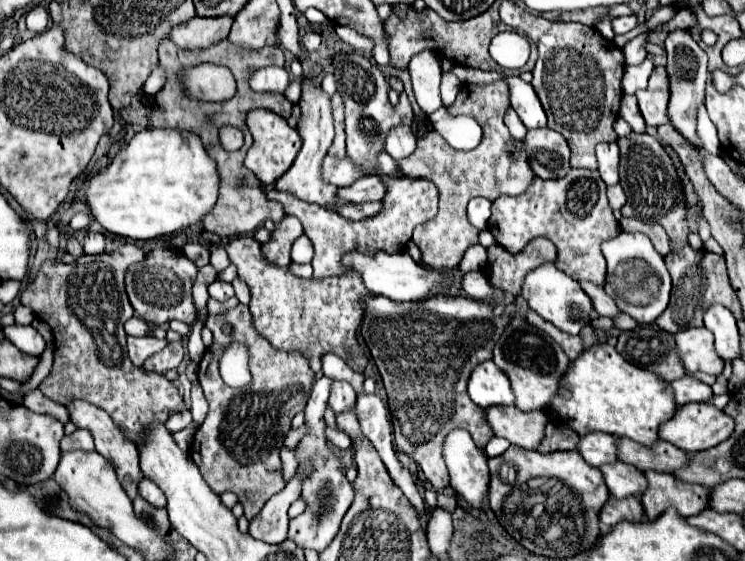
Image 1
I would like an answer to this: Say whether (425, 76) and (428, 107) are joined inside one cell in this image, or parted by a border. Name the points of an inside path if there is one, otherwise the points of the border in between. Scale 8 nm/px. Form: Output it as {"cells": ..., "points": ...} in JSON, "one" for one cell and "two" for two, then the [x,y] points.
{"cells":"one","points":[[424,92]]}

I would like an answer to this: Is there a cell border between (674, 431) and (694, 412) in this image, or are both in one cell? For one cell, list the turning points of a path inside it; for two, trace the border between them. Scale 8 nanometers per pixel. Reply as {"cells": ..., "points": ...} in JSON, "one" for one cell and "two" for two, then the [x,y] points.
{"cells":"one","points":[[684,415]]}

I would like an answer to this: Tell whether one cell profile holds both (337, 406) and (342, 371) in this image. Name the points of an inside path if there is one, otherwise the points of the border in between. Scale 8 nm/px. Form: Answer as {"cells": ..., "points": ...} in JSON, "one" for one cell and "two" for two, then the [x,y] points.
{"cells":"two","points":[[332,380],[343,380],[346,381],[348,384],[351,384],[359,397]]}

